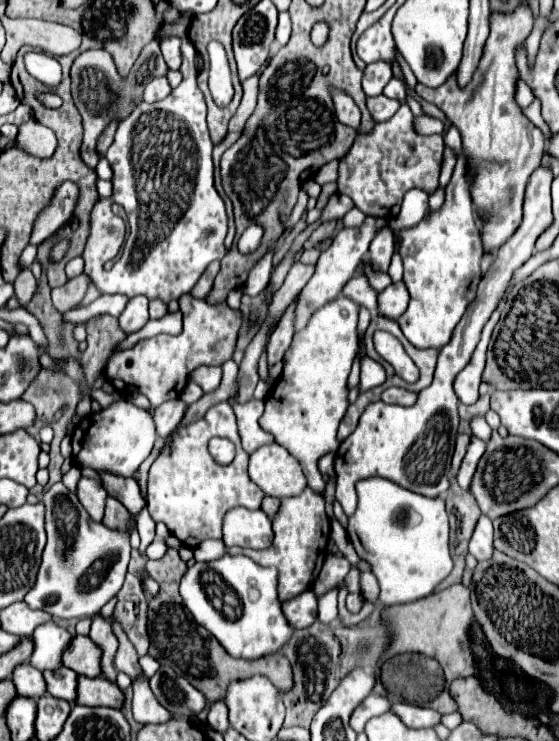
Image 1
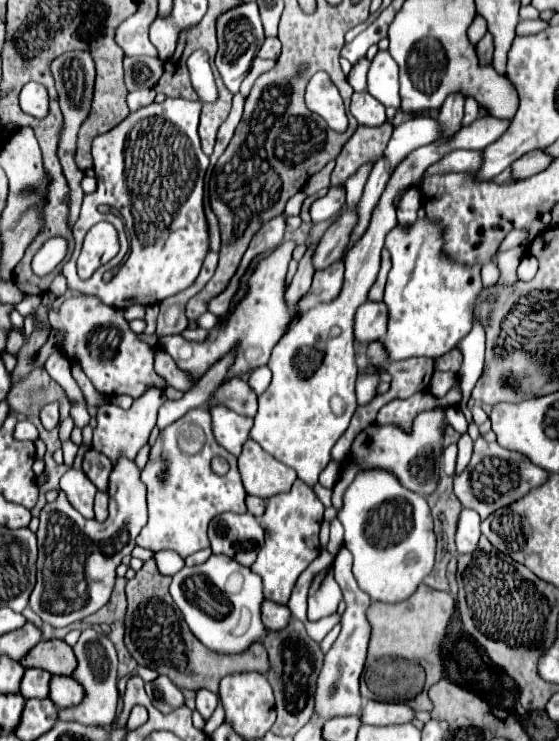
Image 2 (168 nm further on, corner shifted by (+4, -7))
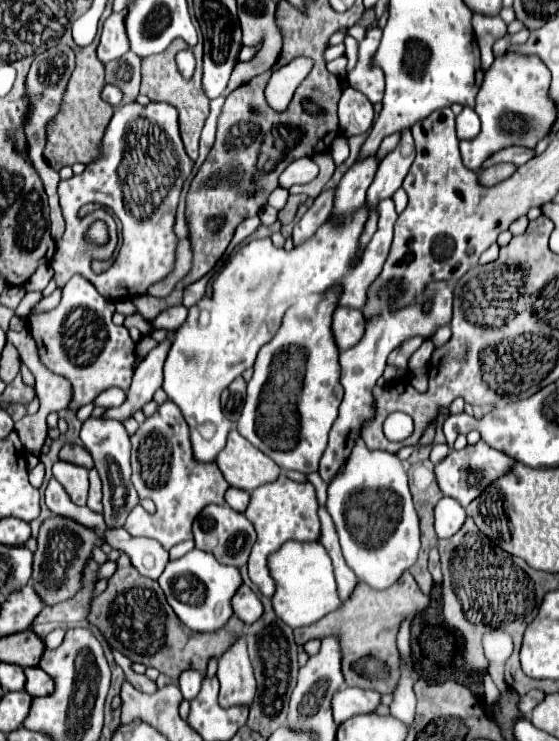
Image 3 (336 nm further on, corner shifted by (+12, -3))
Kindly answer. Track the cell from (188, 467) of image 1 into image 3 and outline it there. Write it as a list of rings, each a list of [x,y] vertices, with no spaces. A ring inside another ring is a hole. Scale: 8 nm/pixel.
[[[166,401],[164,405],[158,407],[158,411],[148,417],[140,429],[130,437],[132,439],[132,483],[140,495],[140,499],[152,499],[156,505],[154,513],[148,513],[142,505],[136,505],[132,513],[126,519],[124,529],[134,535],[134,537],[150,537],[156,539],[162,547],[172,549],[176,543],[182,543],[186,539],[192,539],[192,523],[196,515],[206,507],[206,505],[226,505],[224,493],[230,487],[228,481],[224,479],[222,471],[216,467],[216,463],[202,463],[194,457],[192,453],[192,443],[190,443],[190,427],[186,419],[182,417],[182,411],[178,409],[176,403]]]

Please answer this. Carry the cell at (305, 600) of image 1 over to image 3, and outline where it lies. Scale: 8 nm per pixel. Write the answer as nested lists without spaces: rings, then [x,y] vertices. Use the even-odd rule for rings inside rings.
[[[248,585],[240,587],[240,591],[238,591],[236,597],[234,597],[232,607],[234,607],[236,617],[238,617],[240,621],[244,621],[246,625],[258,621],[260,615],[264,613],[264,605],[262,605],[262,601],[256,597],[256,593],[254,593]]]

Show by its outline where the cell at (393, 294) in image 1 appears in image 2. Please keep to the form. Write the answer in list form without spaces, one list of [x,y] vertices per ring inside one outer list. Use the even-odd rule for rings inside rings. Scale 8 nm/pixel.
[[[364,303],[356,311],[354,319],[354,339],[360,343],[380,341],[386,335],[388,311],[384,303]]]

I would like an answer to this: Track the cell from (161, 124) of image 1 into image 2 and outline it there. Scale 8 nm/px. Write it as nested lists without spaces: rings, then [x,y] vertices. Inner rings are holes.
[[[166,99],[164,103],[152,103],[144,109],[138,109],[136,113],[130,113],[120,125],[116,125],[112,131],[98,135],[92,143],[92,157],[94,157],[94,171],[96,171],[96,191],[86,195],[82,201],[80,217],[72,227],[75,241],[74,252],[68,259],[68,263],[62,269],[62,275],[68,281],[68,287],[78,293],[88,295],[100,295],[100,299],[106,305],[112,305],[116,309],[128,309],[136,303],[148,307],[156,305],[162,299],[176,295],[190,287],[194,279],[200,273],[202,261],[208,253],[208,227],[204,219],[204,173],[208,169],[208,157],[200,149],[200,137],[198,137],[198,119],[200,119],[200,103],[198,101],[186,101],[186,99]],[[110,203],[114,209],[122,213],[122,219],[118,219],[112,213],[100,213],[98,205]],[[98,221],[110,221],[116,229],[124,229],[130,239],[130,255],[120,265],[120,271],[114,275],[112,281],[102,281],[106,265],[100,267],[90,279],[82,281],[76,273],[76,259],[81,252],[83,241],[88,227],[96,225]]]

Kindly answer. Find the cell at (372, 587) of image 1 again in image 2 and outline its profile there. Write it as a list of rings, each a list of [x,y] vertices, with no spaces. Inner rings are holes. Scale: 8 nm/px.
[[[342,547],[338,551],[338,555],[334,557],[332,569],[334,569],[336,583],[340,585],[340,589],[344,593],[346,611],[340,619],[340,625],[342,625],[340,635],[334,641],[334,645],[330,647],[330,651],[324,655],[324,665],[322,665],[322,671],[318,675],[318,681],[316,681],[316,711],[314,711],[314,717],[322,719],[322,721],[328,721],[328,719],[338,717],[338,715],[360,713],[362,697],[360,697],[360,691],[358,691],[358,681],[360,681],[360,675],[364,671],[366,647],[368,647],[368,639],[370,639],[370,623],[366,619],[366,609],[370,607],[372,599],[370,599],[368,593],[364,593],[358,587],[358,583],[352,575],[352,553],[346,547]]]

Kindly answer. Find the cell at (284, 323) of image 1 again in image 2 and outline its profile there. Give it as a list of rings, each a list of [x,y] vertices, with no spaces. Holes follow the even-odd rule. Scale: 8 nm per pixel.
[[[310,245],[308,251],[304,253],[304,257],[300,259],[300,265],[298,265],[298,271],[286,291],[286,301],[290,305],[296,305],[298,299],[302,299],[308,289],[310,289],[310,283],[312,283],[312,275],[314,275],[314,267],[312,267],[312,255],[314,255],[314,249],[316,245]]]

